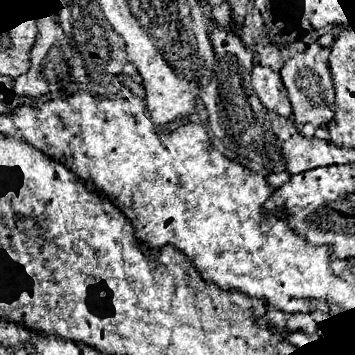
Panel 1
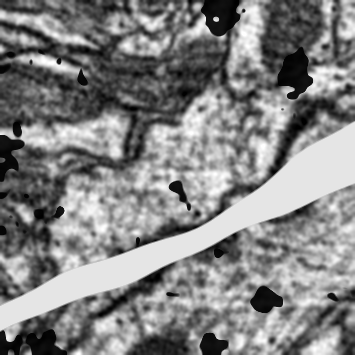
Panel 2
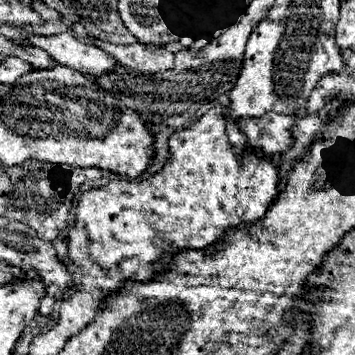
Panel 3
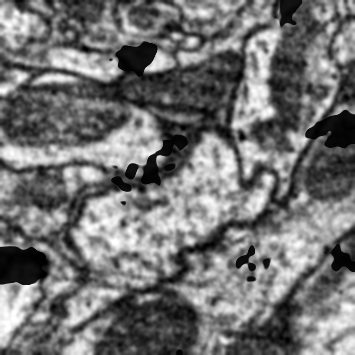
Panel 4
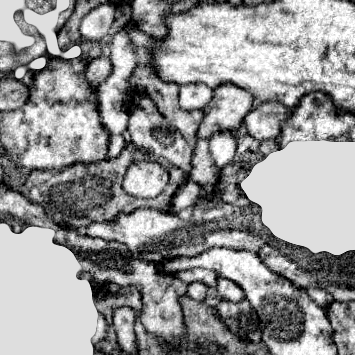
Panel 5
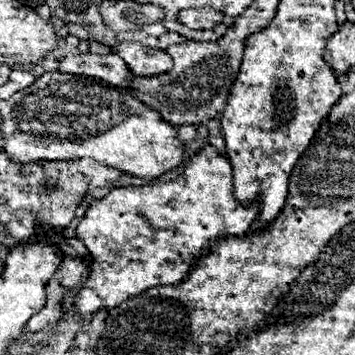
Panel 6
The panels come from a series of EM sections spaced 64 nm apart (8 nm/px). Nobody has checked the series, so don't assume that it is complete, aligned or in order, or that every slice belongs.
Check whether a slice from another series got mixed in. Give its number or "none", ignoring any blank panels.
5

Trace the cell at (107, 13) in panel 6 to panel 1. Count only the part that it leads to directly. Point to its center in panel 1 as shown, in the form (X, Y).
(306, 80)

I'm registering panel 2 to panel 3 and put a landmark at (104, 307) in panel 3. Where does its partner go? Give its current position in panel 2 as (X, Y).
(113, 324)

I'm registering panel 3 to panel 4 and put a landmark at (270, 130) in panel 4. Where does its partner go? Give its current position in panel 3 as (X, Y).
(266, 124)

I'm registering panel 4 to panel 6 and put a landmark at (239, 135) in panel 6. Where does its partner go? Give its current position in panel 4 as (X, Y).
(243, 131)

